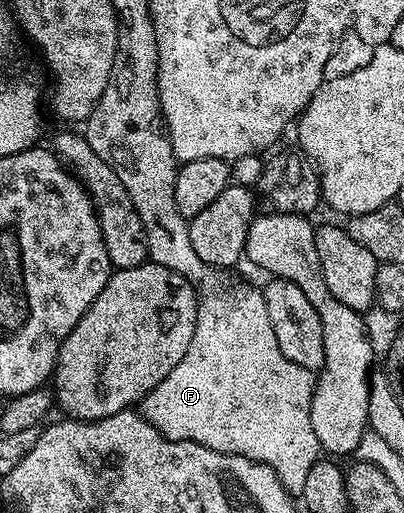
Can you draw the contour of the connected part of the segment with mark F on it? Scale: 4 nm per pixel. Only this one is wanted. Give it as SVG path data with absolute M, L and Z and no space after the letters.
M135 40L135 48L125 48L125 55L122 57L121 63L116 67L110 84L107 85L105 94L101 94L101 98L97 102L97 106L91 111L90 116L85 121L85 135L89 146L93 146L93 150L101 157L105 163L115 169L115 175L119 181L125 186L125 190L129 194L129 198L133 202L133 206L137 210L137 214L143 223L143 229L147 231L147 254L152 264L160 264L168 268L170 272L181 274L188 280L199 298L199 309L197 310L197 322L193 330L193 342L189 342L189 350L185 350L185 358L181 358L181 362L177 362L177 366L173 366L173 370L169 370L169 374L156 386L152 392L141 401L141 414L151 425L158 430L162 436L168 436L171 440L192 440L206 448L212 448L218 452L230 452L237 456L243 456L246 460L254 460L256 464L263 464L269 467L277 474L277 478L283 483L283 489L292 494L302 493L307 480L307 474L312 468L312 464L317 462L321 456L321 449L317 442L316 434L313 432L311 425L311 399L315 393L316 377L313 375L312 369L302 368L297 366L297 362L289 362L289 358L285 358L285 354L281 354L281 346L277 346L277 334L273 334L273 322L269 322L269 310L265 310L265 298L262 291L258 287L250 288L247 284L242 284L239 280L234 280L231 277L230 271L214 268L205 262L201 262L201 258L197 258L197 250L193 250L193 242L189 242L189 230L187 229L189 221L176 210L173 202L173 173L177 168L177 161L173 150L171 149L171 141L166 135L155 133L155 120L160 119L161 113L159 110L159 55L157 54L157 46L154 48L143 48L143 44L139 44L139 40Z

